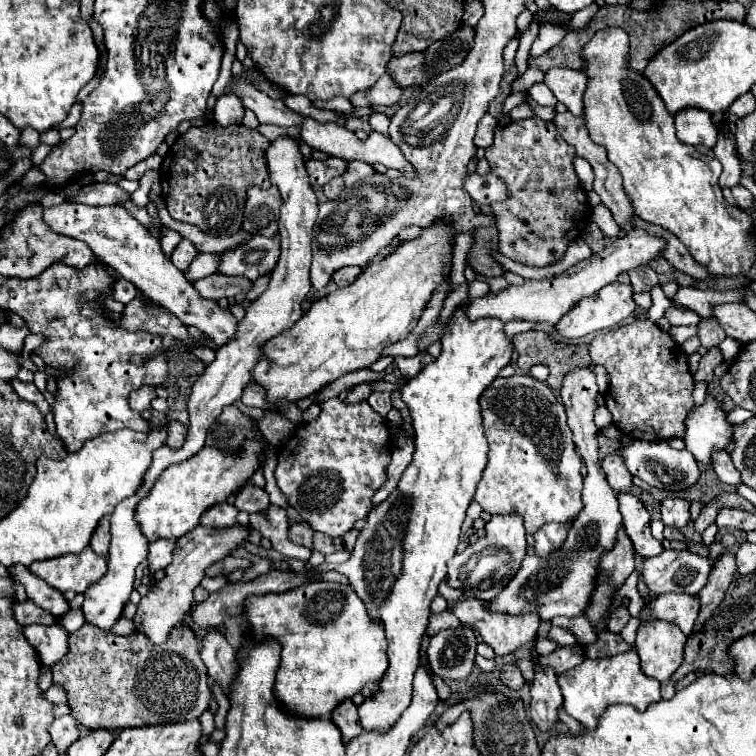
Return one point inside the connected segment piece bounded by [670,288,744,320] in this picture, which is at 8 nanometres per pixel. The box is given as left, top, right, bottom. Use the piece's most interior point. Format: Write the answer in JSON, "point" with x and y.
{"point":[701,302]}

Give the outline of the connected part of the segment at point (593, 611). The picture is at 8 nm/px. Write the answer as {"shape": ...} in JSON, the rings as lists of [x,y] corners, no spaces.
{"shape":[[[618,530],[616,544],[602,554],[600,558],[600,578],[596,584],[596,592],[586,610],[586,616],[592,624],[596,624],[608,612],[614,592],[624,584],[628,574],[634,570],[634,548],[630,538],[626,538],[624,530]]]}

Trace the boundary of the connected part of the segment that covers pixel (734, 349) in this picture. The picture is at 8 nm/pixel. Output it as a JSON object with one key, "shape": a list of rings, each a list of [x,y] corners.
{"shape":[[[727,336],[725,340],[720,343],[719,348],[722,352],[724,361],[726,362],[739,353],[741,345],[738,344],[737,340],[734,338]]]}

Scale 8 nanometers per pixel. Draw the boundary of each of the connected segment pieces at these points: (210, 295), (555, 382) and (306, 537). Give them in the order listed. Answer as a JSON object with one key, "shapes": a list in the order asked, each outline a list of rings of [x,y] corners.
{"shapes":[[[[212,274],[198,282],[194,282],[202,298],[208,300],[220,300],[220,298],[232,298],[238,292],[250,292],[252,282],[242,276],[224,276],[224,274]]],[[[540,330],[516,334],[512,342],[518,350],[518,368],[522,372],[528,372],[534,364],[546,364],[550,368],[548,384],[554,390],[560,390],[562,380],[570,370],[592,364],[588,356],[588,344],[570,346],[564,342],[556,342]]],[[[306,522],[292,524],[290,530],[288,530],[290,542],[300,544],[300,546],[306,546],[306,548],[312,548],[312,534],[314,534],[314,530],[312,530],[310,524],[306,524]]]]}

